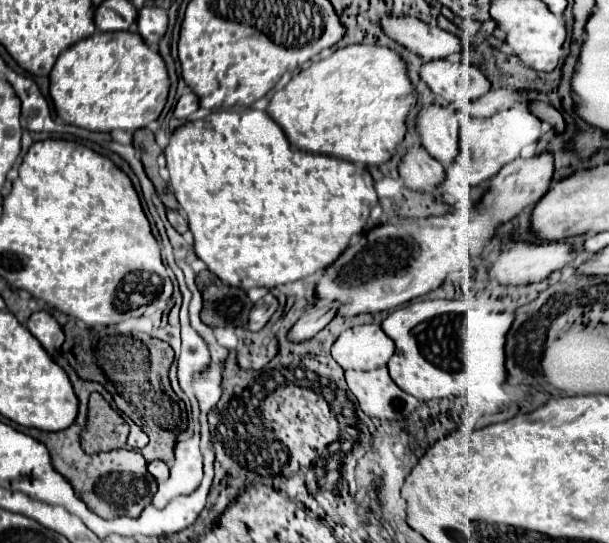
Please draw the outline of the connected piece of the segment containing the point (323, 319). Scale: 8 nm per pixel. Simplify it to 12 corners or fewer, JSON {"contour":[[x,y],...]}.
{"contour":[[324,301],[300,317],[290,341],[312,339],[338,313],[336,301]]}

